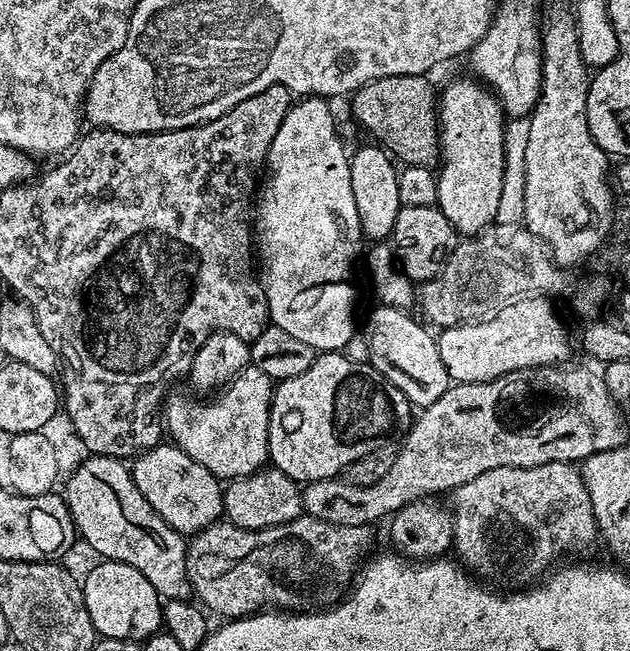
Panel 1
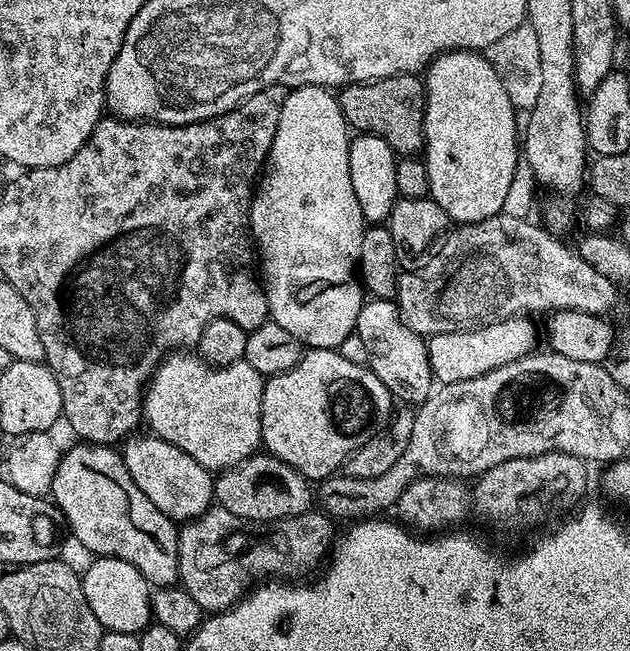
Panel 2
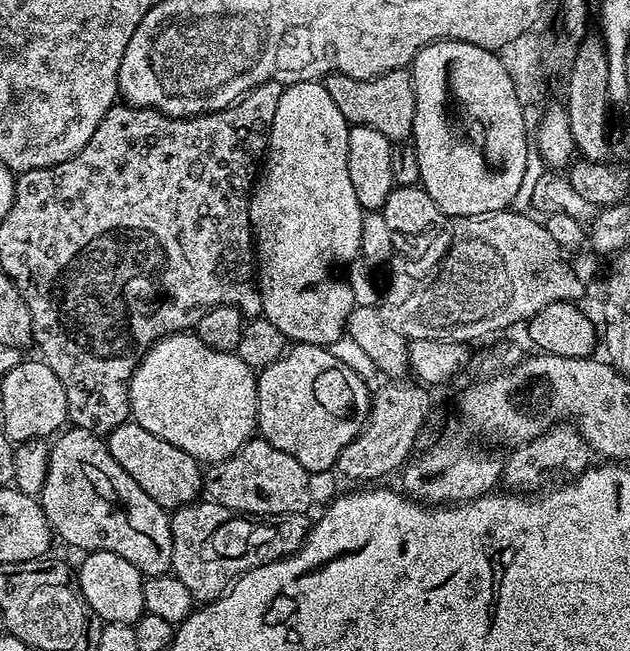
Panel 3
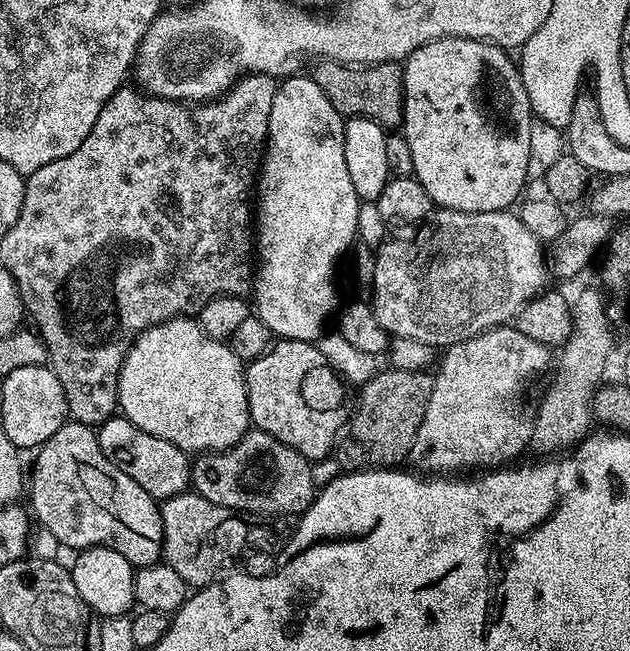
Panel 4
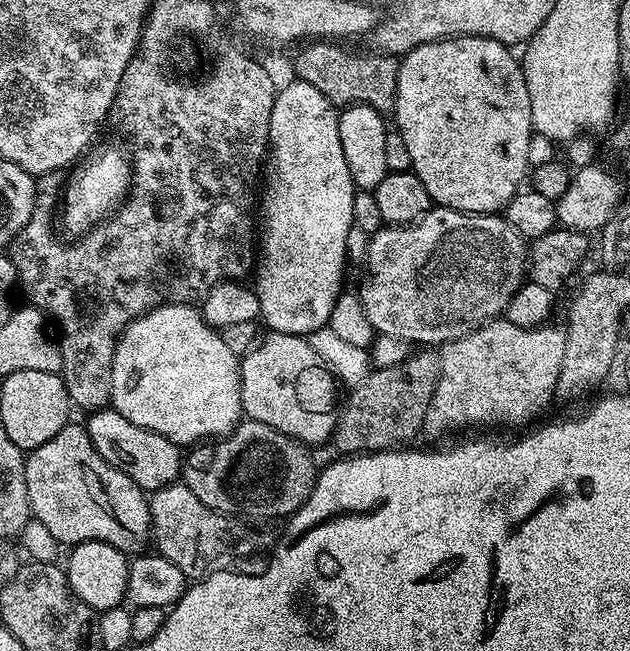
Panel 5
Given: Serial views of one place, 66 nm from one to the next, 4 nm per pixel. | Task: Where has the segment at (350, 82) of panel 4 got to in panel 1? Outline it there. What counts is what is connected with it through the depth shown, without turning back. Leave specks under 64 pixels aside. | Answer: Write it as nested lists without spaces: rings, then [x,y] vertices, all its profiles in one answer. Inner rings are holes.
[[[427,75],[387,76],[363,84],[351,93],[352,116],[369,132],[373,141],[379,142],[401,165],[426,166],[435,169],[440,160],[440,126],[438,123],[438,92],[432,89]]]

